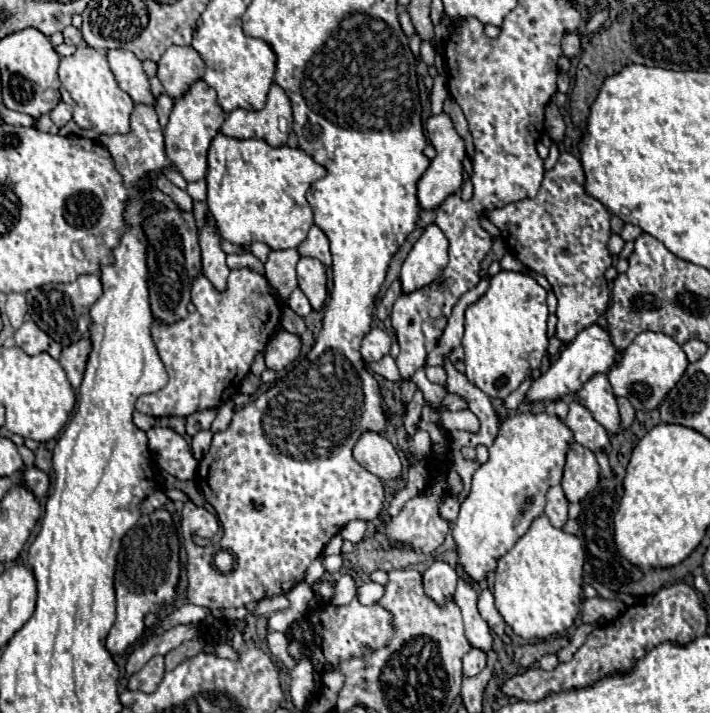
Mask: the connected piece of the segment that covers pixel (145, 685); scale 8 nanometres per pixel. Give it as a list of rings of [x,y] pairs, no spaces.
[[[154,656],[154,658],[150,658],[150,662],[142,670],[138,670],[136,674],[130,676],[128,688],[142,690],[142,692],[154,692],[156,686],[160,684],[162,676],[164,676],[164,658]]]

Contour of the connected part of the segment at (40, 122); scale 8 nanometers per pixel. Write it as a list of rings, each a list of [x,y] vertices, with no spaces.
[[[44,114],[44,116],[40,116],[38,120],[36,120],[36,124],[34,124],[34,128],[38,128],[38,130],[42,130],[42,132],[50,132],[50,134],[58,134],[58,126],[50,120],[50,116],[48,114]]]

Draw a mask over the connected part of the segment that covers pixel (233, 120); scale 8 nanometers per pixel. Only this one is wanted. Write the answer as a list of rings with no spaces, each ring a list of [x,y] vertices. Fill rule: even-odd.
[[[272,84],[268,102],[260,112],[234,110],[222,124],[222,134],[232,138],[262,138],[270,146],[282,146],[292,130],[292,106],[278,84]]]

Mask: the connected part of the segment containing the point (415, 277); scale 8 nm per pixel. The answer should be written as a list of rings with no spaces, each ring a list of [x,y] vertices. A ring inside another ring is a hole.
[[[430,224],[422,232],[418,242],[412,246],[410,254],[402,264],[400,272],[402,290],[408,294],[428,286],[430,282],[440,278],[446,264],[448,264],[448,238],[436,224]]]

